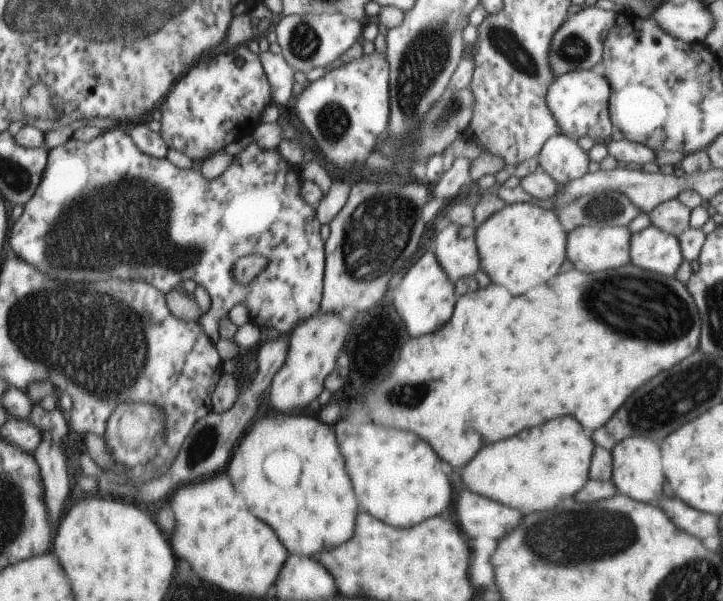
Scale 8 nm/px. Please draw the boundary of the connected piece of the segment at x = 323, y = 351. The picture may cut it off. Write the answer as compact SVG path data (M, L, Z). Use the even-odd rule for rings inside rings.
M317 314L312 319L302 323L289 337L290 350L286 364L277 372L273 383L269 386L271 406L283 415L295 415L297 412L313 411L316 400L325 390L325 376L331 374L335 366L337 352L345 340L347 324L343 324L337 315Z

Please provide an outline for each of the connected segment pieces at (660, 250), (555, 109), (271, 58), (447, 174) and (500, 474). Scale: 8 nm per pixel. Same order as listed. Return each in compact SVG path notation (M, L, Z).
M650 225L641 232L632 234L632 264L639 269L658 276L673 277L681 264L680 244L671 233L662 232Z
M598 63L586 70L575 70L565 75L556 76L555 82L548 89L548 108L556 117L562 135L572 140L587 136L593 142L608 142L611 137L611 122L608 116L608 99L612 92L607 78Z
M266 51L259 56L270 81L273 105L285 106L289 104L289 100L293 98L296 70L281 54Z
M456 158L449 170L445 170L439 181L430 187L430 197L445 202L453 202L455 196L461 196L469 183L469 160Z
M569 416L553 418L537 428L519 432L513 438L501 440L497 444L489 444L489 448L481 448L481 452L477 452L477 460L473 460L473 464L467 464L463 468L461 480L470 492L519 510L523 512L523 516L529 512L545 512L545 510L555 508L559 502L573 498L584 487L585 480L587 480L589 456L591 456L594 443L589 440L589 436L585 436L585 429L579 426L577 420Z

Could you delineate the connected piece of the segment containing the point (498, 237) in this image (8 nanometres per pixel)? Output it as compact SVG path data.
M529 202L506 204L474 230L480 268L493 284L509 288L513 296L523 294L539 284L545 284L559 272L559 266L565 260L566 231L552 209Z

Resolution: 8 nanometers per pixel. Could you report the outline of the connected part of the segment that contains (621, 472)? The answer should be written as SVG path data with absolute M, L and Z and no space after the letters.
M640 435L626 437L611 449L612 474L610 481L620 494L639 503L655 504L655 500L662 495L663 470L661 470L661 456L656 442Z

